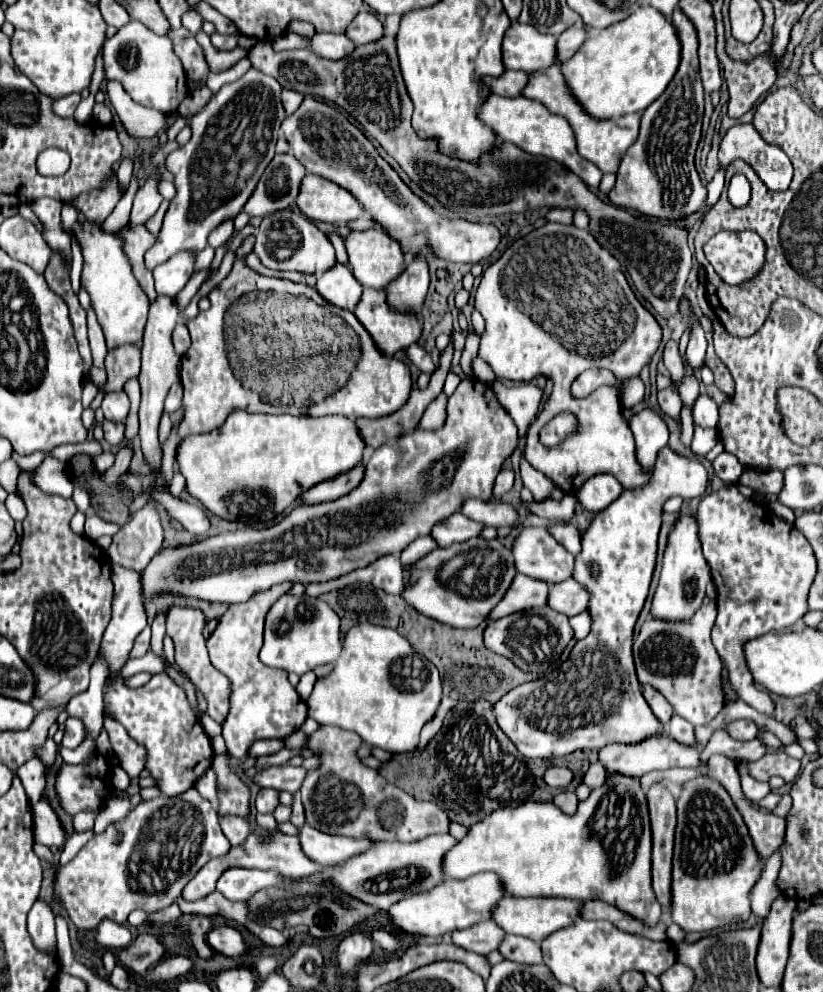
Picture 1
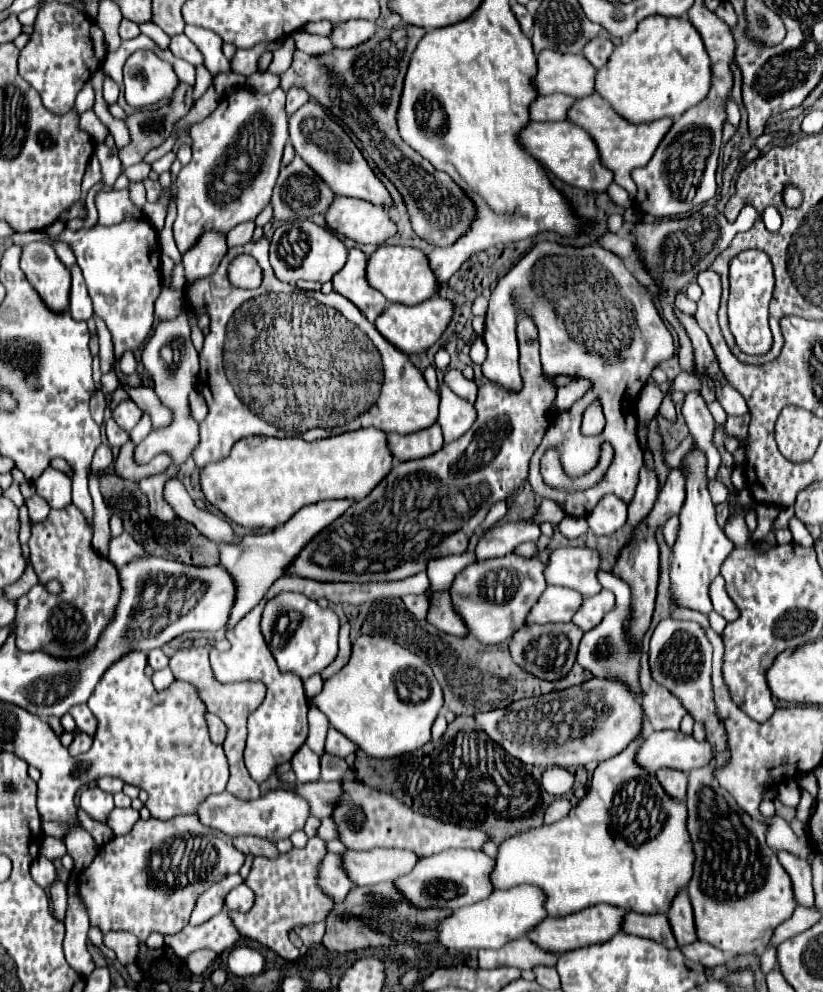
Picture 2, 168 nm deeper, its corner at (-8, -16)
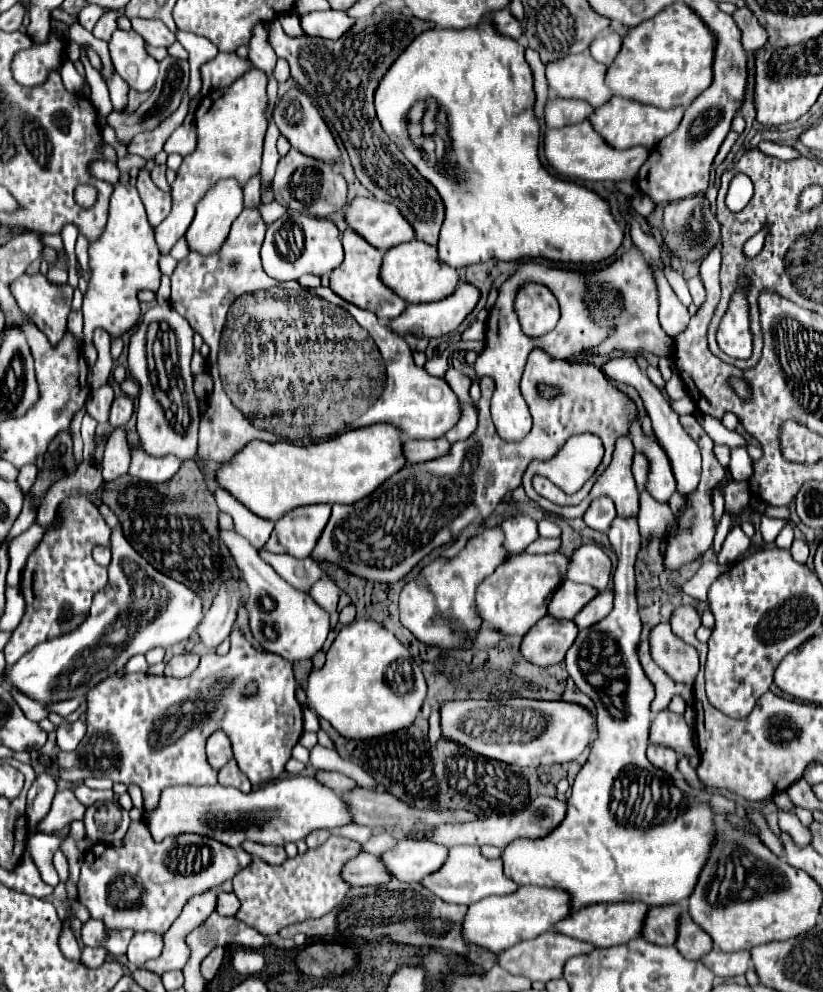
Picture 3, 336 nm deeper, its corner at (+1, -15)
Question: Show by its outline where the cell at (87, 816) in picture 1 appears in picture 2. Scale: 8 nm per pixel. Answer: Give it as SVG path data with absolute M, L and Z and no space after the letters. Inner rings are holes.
M99 786L89 788L81 794L81 804L79 804L93 820L97 822L107 822L109 812L113 810L113 796L103 792Z

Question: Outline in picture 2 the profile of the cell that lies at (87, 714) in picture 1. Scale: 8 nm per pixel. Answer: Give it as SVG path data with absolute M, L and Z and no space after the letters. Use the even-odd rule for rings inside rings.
M86 703L73 706L69 713L81 732L85 732L89 736L95 736L95 732L97 732L97 718L93 716L93 712L89 710Z

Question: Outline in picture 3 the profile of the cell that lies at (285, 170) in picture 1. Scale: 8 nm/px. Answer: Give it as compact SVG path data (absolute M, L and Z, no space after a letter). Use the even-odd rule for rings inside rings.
M290 149L278 163L276 177L274 177L274 191L276 201L288 205L292 211L308 213L314 217L328 217L340 211L348 201L348 183L334 165L324 163L320 159L302 155L296 149Z

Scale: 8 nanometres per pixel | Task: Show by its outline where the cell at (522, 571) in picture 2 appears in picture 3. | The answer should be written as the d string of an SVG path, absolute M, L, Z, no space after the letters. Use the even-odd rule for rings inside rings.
M518 553L502 563L490 579L484 579L478 587L476 603L480 617L488 627L494 627L506 635L526 635L534 623L538 623L548 613L548 603L556 589L564 583L566 571L570 565L570 557L562 553L550 555L530 555Z

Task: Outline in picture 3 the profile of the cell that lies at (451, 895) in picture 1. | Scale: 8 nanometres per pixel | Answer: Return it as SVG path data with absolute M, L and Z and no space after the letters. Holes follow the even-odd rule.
M520 887L512 895L486 897L470 905L464 921L464 939L484 949L490 949L492 953L502 953L524 939L536 939L538 935L552 931L554 925L566 919L570 913L572 897L568 891L558 887Z

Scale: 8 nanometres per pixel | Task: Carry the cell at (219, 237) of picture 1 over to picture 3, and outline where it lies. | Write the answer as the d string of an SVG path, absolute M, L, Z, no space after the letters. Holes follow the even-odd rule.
M260 173L250 177L248 183L244 185L244 205L246 207L260 205Z

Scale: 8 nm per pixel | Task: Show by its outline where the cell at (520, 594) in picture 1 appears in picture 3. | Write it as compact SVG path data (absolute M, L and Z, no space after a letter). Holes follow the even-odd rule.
M564 581L560 589L556 591L552 603L550 603L550 615L556 619L574 619L576 613L590 603L600 591L594 589L592 585L582 585L582 583L572 583Z

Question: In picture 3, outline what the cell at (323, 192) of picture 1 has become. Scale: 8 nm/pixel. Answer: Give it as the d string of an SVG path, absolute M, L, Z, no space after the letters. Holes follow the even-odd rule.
M356 197L346 211L346 223L354 231L360 231L360 235L380 251L388 251L416 237L412 225L396 205L374 197Z

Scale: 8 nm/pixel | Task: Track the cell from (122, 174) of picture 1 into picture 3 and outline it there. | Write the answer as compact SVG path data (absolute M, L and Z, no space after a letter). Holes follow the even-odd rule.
M178 31L178 41L182 47L188 51L188 61L190 61L190 97L200 95L202 83L200 83L200 65L214 59L218 54L218 48L208 39L200 39L198 35L188 35L184 31Z

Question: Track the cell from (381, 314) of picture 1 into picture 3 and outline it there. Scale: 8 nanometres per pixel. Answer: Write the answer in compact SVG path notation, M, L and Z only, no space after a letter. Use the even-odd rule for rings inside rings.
M460 283L458 289L452 293L452 297L446 297L446 299L434 301L434 303L408 305L404 315L400 315L400 319L390 321L390 329L396 333L412 333L416 337L426 337L426 339L440 337L440 335L454 331L474 311L478 301L480 301L480 289L470 285L470 283Z

